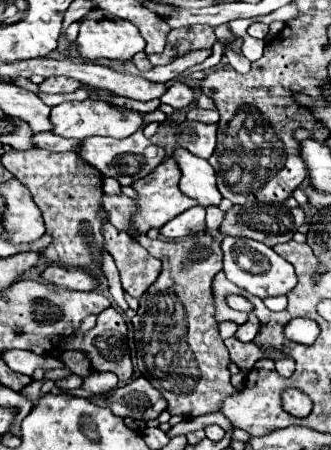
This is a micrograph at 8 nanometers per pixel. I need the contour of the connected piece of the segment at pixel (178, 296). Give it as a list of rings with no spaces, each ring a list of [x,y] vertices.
[[[206,232],[182,238],[180,242],[164,242],[160,238],[150,238],[148,234],[140,234],[140,244],[156,258],[162,260],[160,278],[144,292],[140,298],[140,308],[132,318],[134,324],[134,342],[136,342],[136,366],[142,376],[146,376],[166,398],[170,416],[182,416],[184,420],[218,412],[220,402],[224,398],[238,394],[240,390],[230,380],[228,366],[232,358],[228,348],[224,346],[218,322],[216,322],[216,306],[212,294],[212,278],[222,268],[222,248],[216,238]]]

